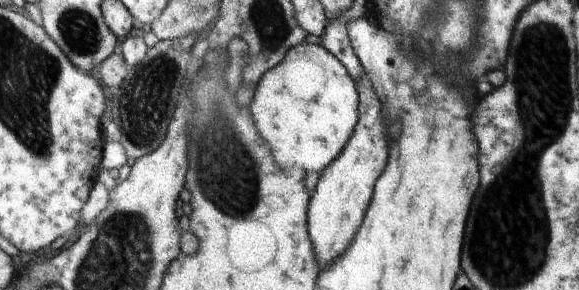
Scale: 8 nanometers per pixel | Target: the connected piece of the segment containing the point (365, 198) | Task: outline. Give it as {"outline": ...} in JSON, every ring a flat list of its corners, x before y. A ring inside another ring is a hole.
{"outline":[[366,75,355,82,359,96,359,119,354,132,342,152,322,171,316,189,309,198,307,210,307,226,316,262,320,270,324,264,336,260,336,256,344,254,352,236,358,234,362,218,370,206,376,178,384,172,388,162,388,132,384,124,382,102,374,92]]}

